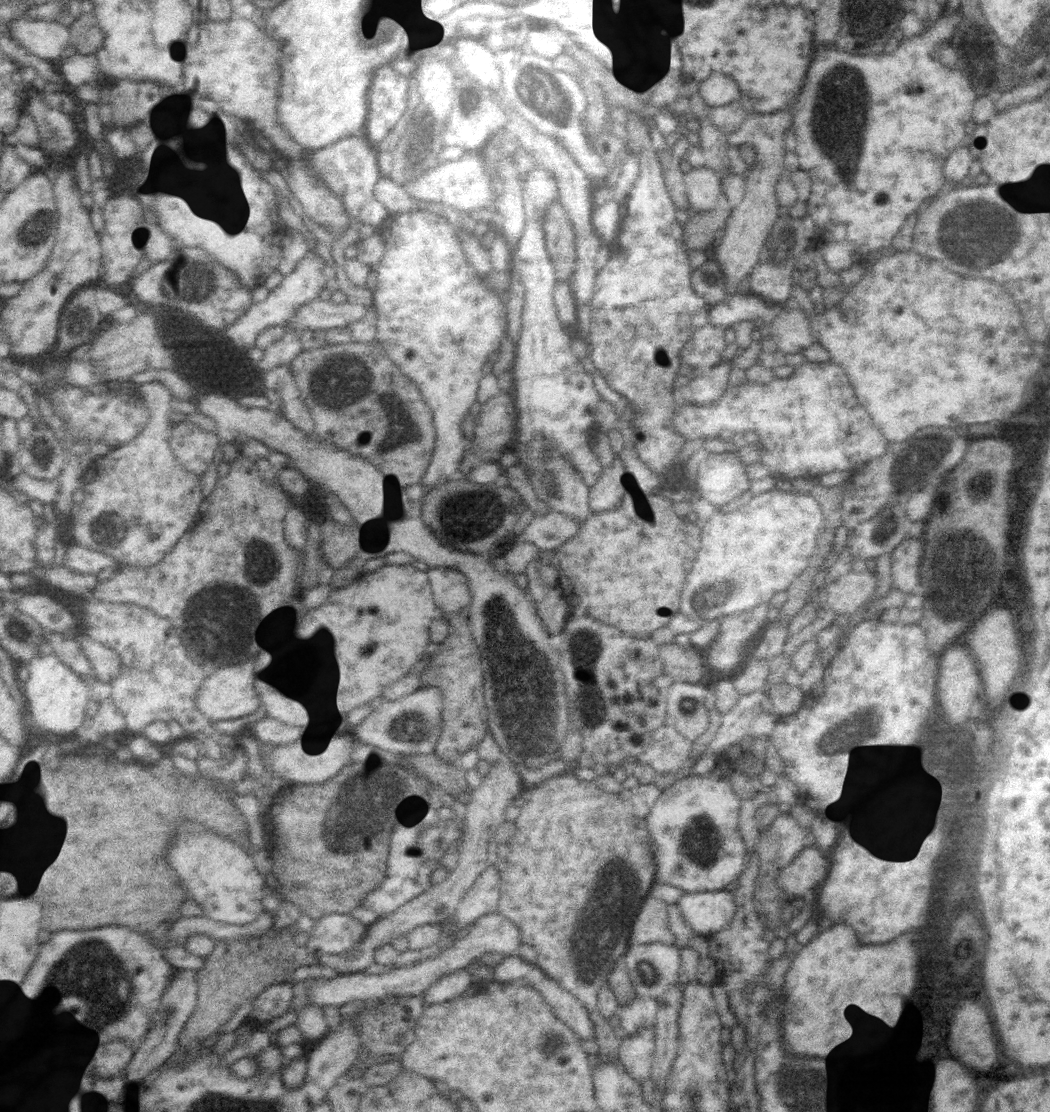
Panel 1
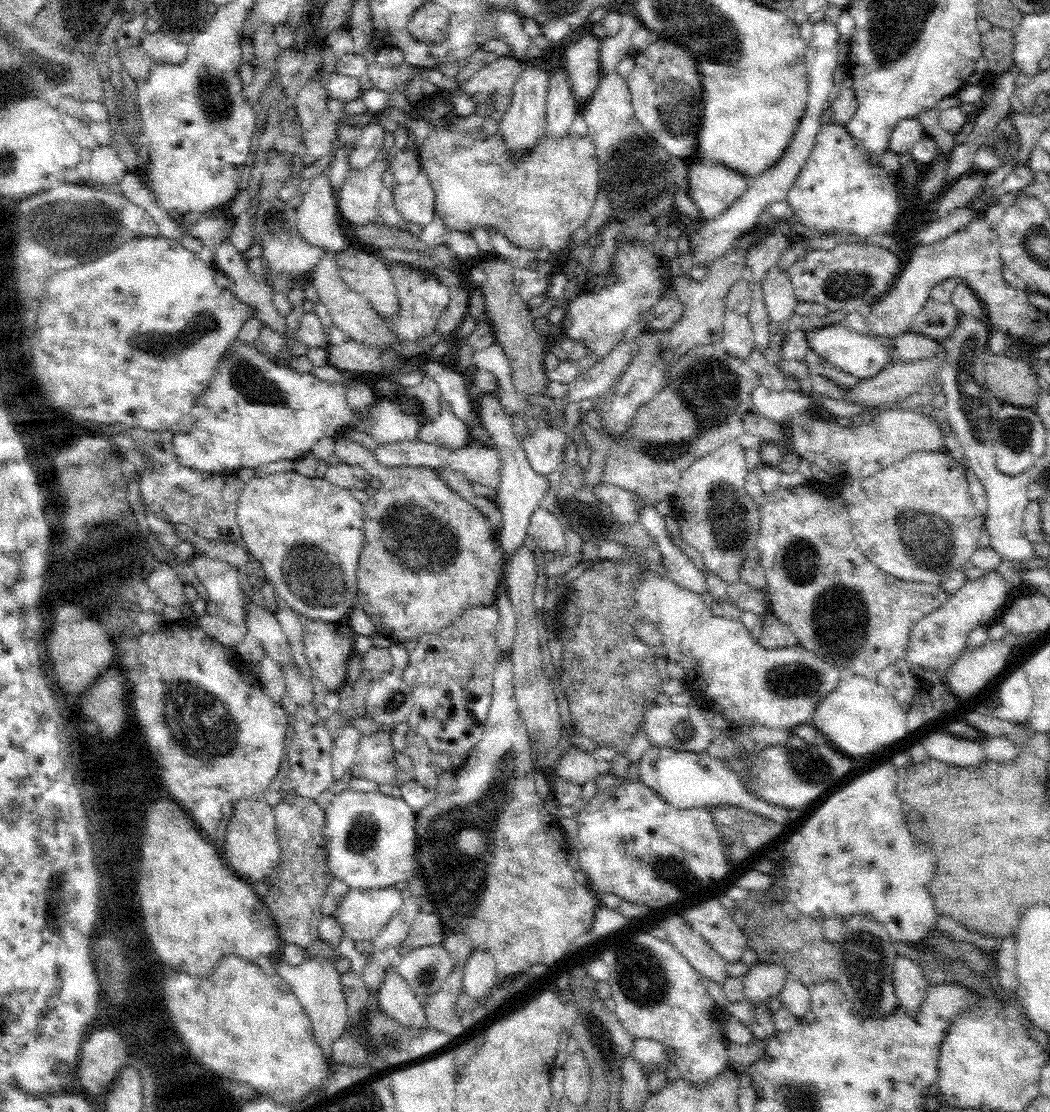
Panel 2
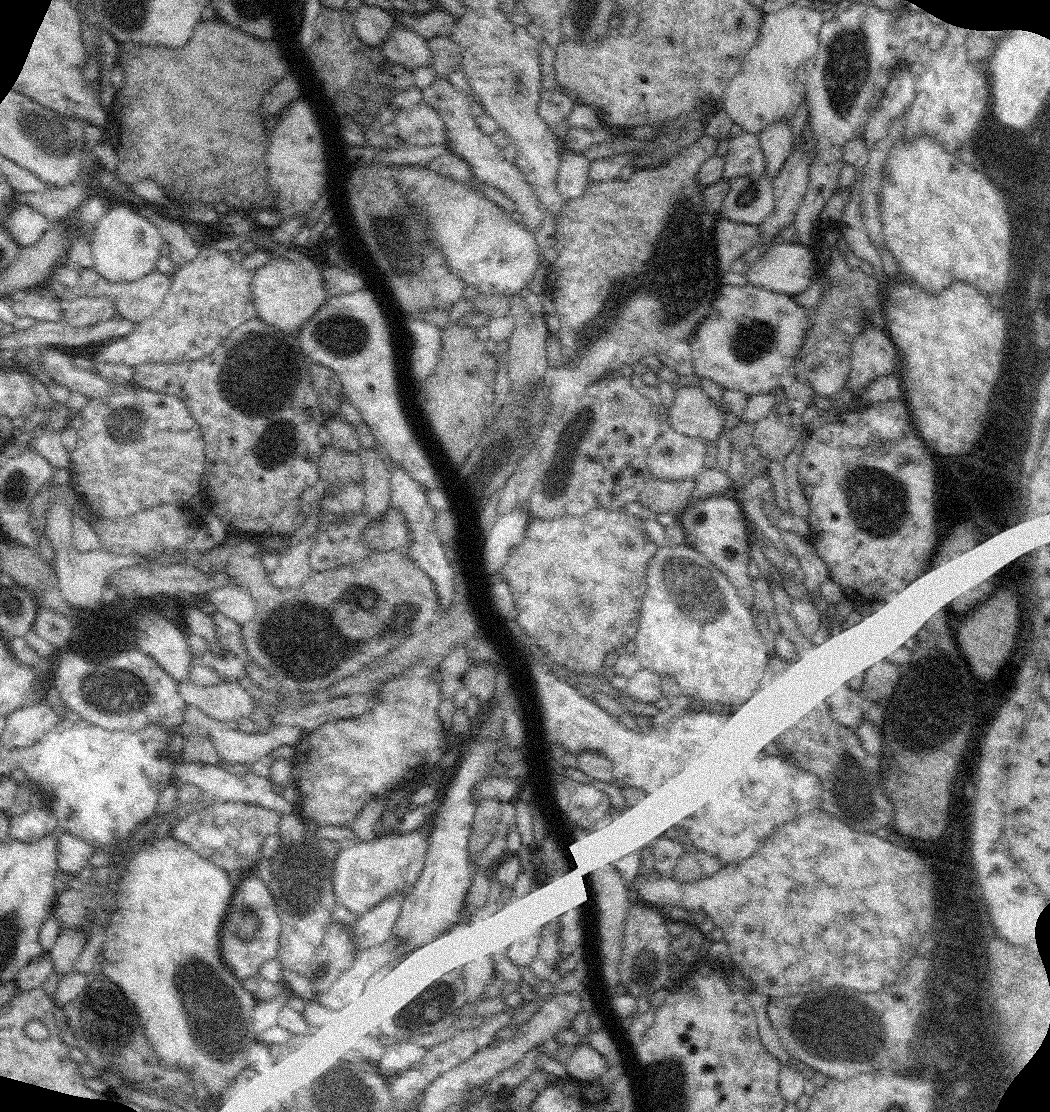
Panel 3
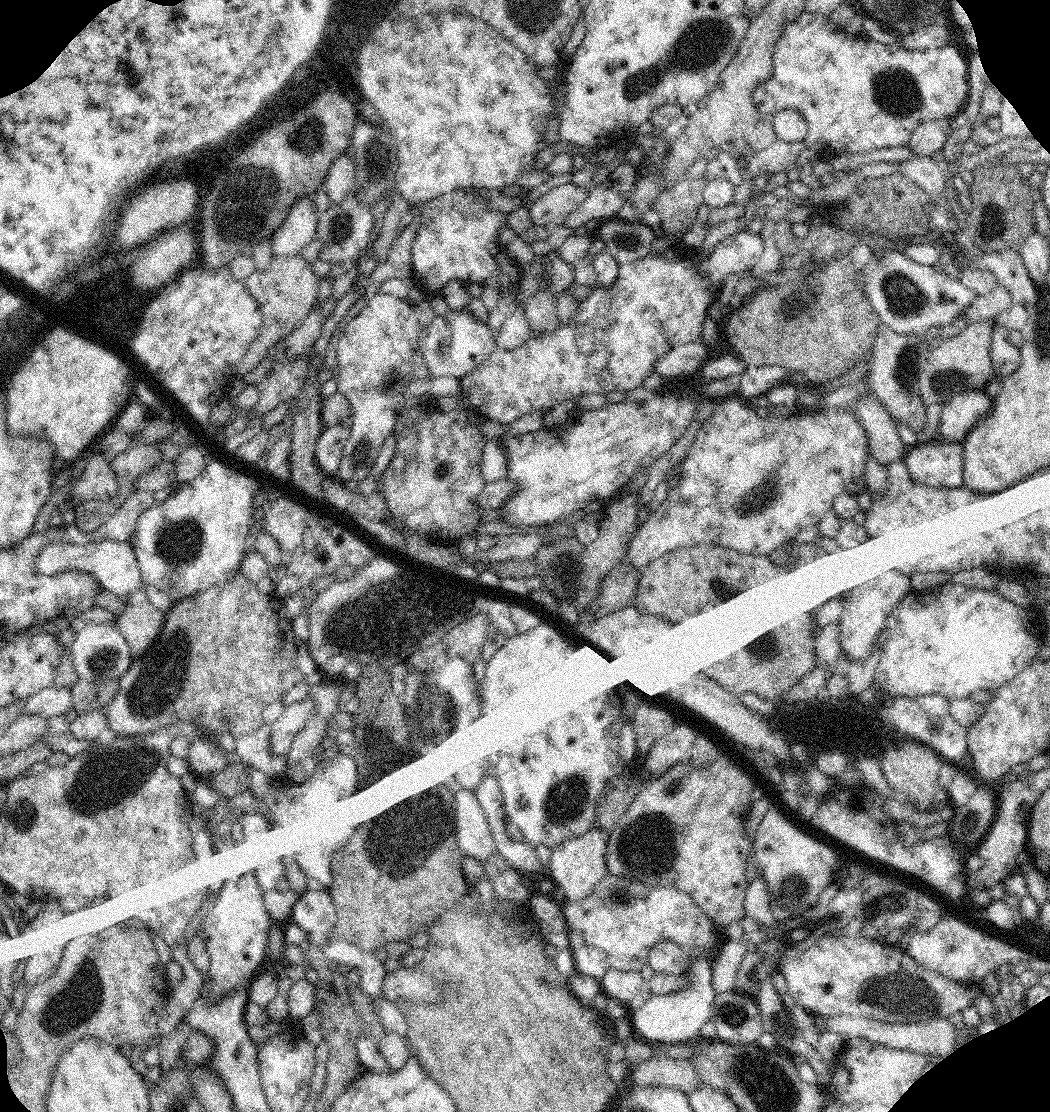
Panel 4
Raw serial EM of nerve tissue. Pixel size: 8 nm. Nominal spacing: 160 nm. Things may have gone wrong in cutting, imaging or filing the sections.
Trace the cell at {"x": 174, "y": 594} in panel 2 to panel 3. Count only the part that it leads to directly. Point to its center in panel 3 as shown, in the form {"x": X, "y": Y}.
{"x": 882, "y": 676}

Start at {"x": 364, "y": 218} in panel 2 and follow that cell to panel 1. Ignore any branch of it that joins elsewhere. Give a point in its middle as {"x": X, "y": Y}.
{"x": 701, "y": 186}

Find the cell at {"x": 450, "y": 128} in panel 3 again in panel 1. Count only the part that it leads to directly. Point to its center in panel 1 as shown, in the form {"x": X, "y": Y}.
{"x": 485, "y": 810}

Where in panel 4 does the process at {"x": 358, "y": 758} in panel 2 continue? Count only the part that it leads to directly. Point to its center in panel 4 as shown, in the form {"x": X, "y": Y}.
{"x": 285, "y": 518}

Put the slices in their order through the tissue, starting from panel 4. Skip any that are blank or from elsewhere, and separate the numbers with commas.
4, 1, 3, 2

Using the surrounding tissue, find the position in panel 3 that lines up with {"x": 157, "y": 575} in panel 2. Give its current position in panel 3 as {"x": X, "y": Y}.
{"x": 877, "y": 680}

